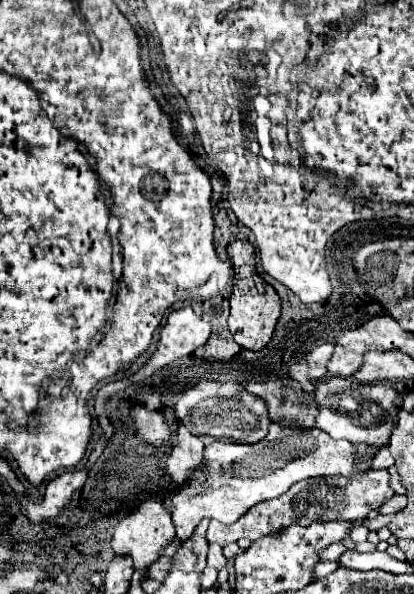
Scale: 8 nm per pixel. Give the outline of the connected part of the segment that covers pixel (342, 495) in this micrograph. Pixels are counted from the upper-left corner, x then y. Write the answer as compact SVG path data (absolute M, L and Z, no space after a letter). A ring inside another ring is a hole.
M367 469L365 473L357 473L351 477L329 475L329 477L319 477L319 479L305 479L305 481L295 483L283 497L255 505L255 509L247 511L247 517L241 517L233 525L211 521L207 529L207 541L219 543L223 547L239 539L255 541L259 537L285 529L293 523L311 525L313 521L333 521L333 519L363 521L367 519L371 509L379 509L389 497L393 497L393 491L389 487L389 473L385 469L381 471Z

